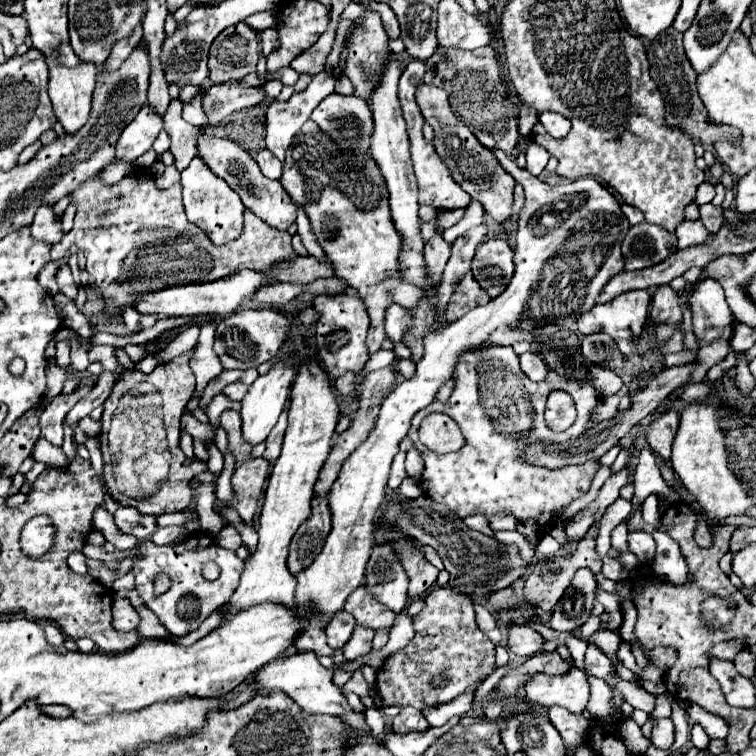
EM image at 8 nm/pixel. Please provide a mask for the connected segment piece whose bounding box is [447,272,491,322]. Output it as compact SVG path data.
M467 272L459 280L457 290L451 296L451 302L449 302L449 308L447 308L447 318L449 318L449 322L453 322L453 320L461 318L463 314L467 314L469 310L473 310L481 304L487 304L489 300L491 300L489 294L477 284L473 274Z

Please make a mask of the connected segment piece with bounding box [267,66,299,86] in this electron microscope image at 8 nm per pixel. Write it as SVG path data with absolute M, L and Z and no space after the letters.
M285 66L285 68L281 68L281 72L277 70L277 72L273 72L273 74L269 74L267 72L267 80L281 80L285 86L293 86L295 82L297 82L297 78L299 78L299 74L293 70L293 68L289 68L289 66Z

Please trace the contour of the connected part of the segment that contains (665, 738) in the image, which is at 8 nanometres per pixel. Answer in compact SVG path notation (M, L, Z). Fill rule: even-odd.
M663 718L663 720L657 720L653 724L653 730L651 730L651 744L655 744L657 748L671 748L673 744L673 722L669 718Z

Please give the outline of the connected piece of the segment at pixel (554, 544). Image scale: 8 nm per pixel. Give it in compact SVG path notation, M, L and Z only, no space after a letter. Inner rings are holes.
M543 533L535 550L545 556L550 556L561 549L561 545L548 533Z

